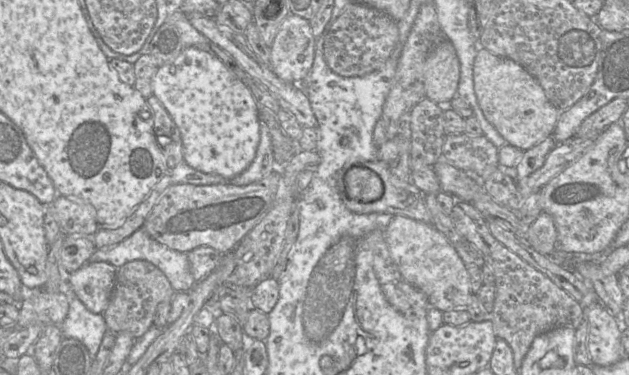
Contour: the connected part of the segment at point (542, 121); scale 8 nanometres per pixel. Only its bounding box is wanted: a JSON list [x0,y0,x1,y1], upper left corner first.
[473,47,560,151]

